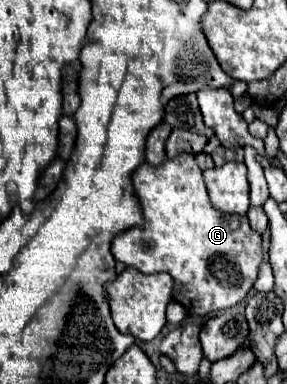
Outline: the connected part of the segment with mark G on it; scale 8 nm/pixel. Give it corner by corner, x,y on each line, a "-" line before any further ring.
181,154
173,160
167,158
165,164
157,168
143,164
133,174
133,186
143,208
145,224
143,228
125,230
115,236
111,244
115,260
131,268
137,268
143,274
157,274
157,272
171,274
173,300
179,302
189,316
205,316
243,302
257,280
257,270
263,260
261,234
251,230
247,216
235,216
235,214
229,216
213,208
201,168
195,162
195,156

